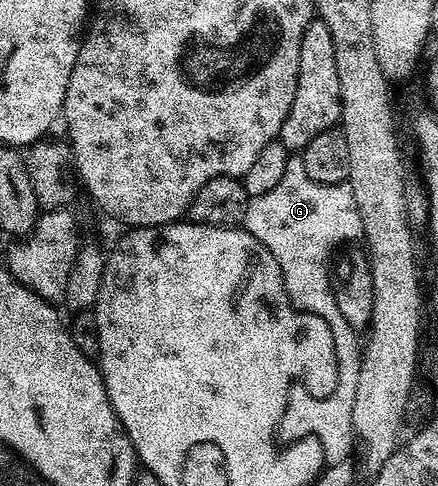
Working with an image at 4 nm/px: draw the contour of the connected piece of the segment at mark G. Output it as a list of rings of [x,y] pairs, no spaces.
[[[299,155],[289,156],[286,172],[281,181],[266,195],[248,198],[246,215],[242,222],[248,230],[274,259],[278,259],[278,267],[282,271],[282,279],[286,283],[288,297],[297,310],[310,315],[318,315],[318,319],[326,319],[330,331],[334,335],[336,362],[338,363],[338,387],[327,395],[317,395],[303,385],[293,384],[288,393],[288,402],[282,411],[279,436],[288,441],[300,441],[303,437],[316,437],[320,444],[319,452],[325,462],[347,461],[354,449],[352,432],[352,400],[358,383],[358,371],[362,356],[362,341],[357,330],[342,319],[342,311],[338,311],[338,303],[334,299],[330,266],[334,254],[341,247],[361,236],[360,216],[354,203],[352,189],[347,183],[327,185],[314,183],[310,175],[306,175],[306,167]]]

